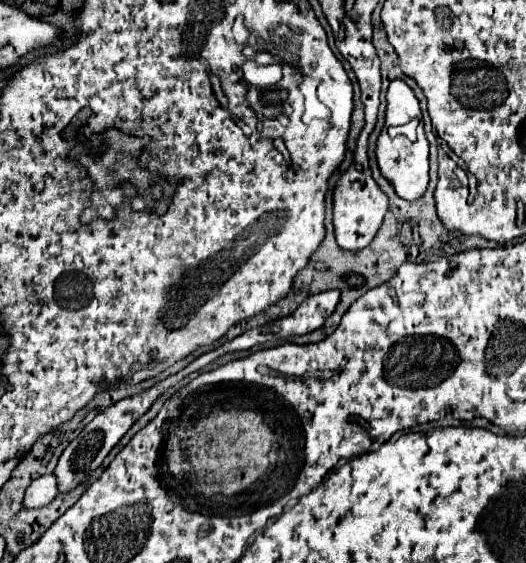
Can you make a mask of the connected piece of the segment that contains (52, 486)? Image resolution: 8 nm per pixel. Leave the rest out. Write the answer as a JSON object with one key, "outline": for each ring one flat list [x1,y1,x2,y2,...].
{"outline":[[50,473,50,475,44,475,44,477,38,477,36,481,32,481,32,485,26,489,26,495,24,495,24,507,44,507,48,505,54,497,58,495,58,481,56,477]]}

